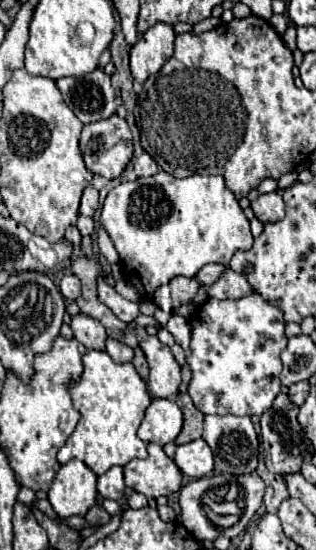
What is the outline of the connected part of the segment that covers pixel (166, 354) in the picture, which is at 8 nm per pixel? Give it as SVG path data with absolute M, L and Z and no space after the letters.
M136 328L140 348L146 354L150 366L148 390L154 398L174 398L178 394L180 364L174 360L168 346L164 346L156 336L148 336L144 328Z

